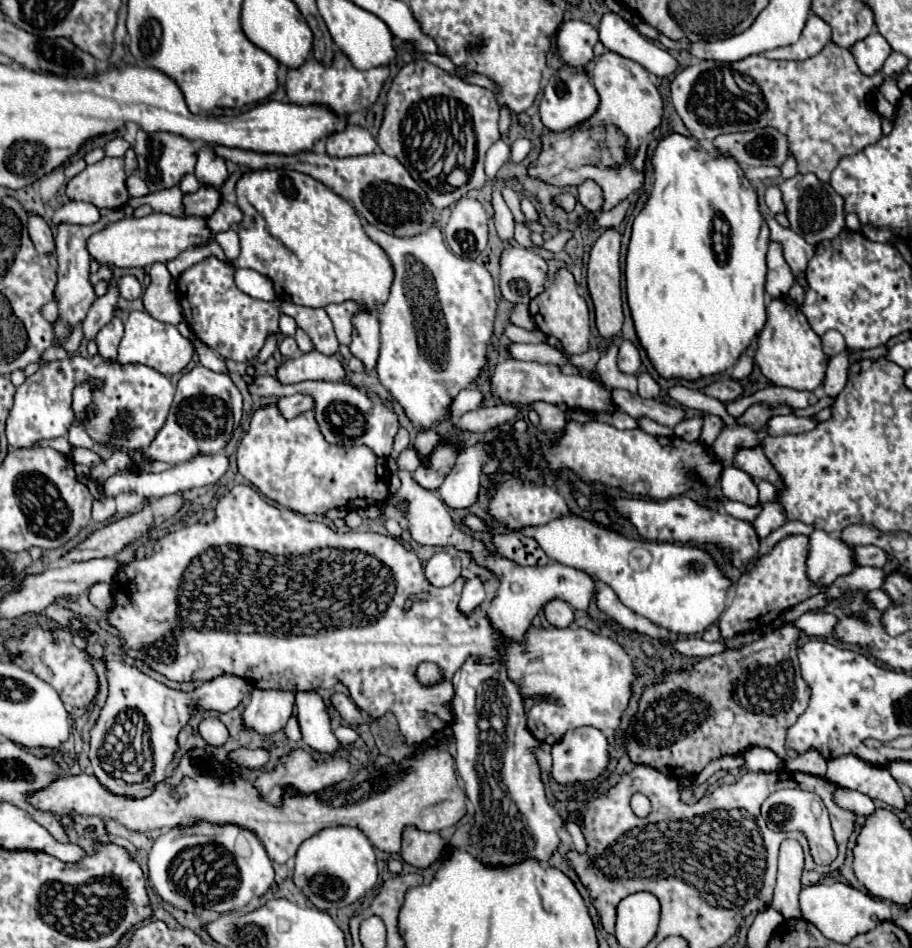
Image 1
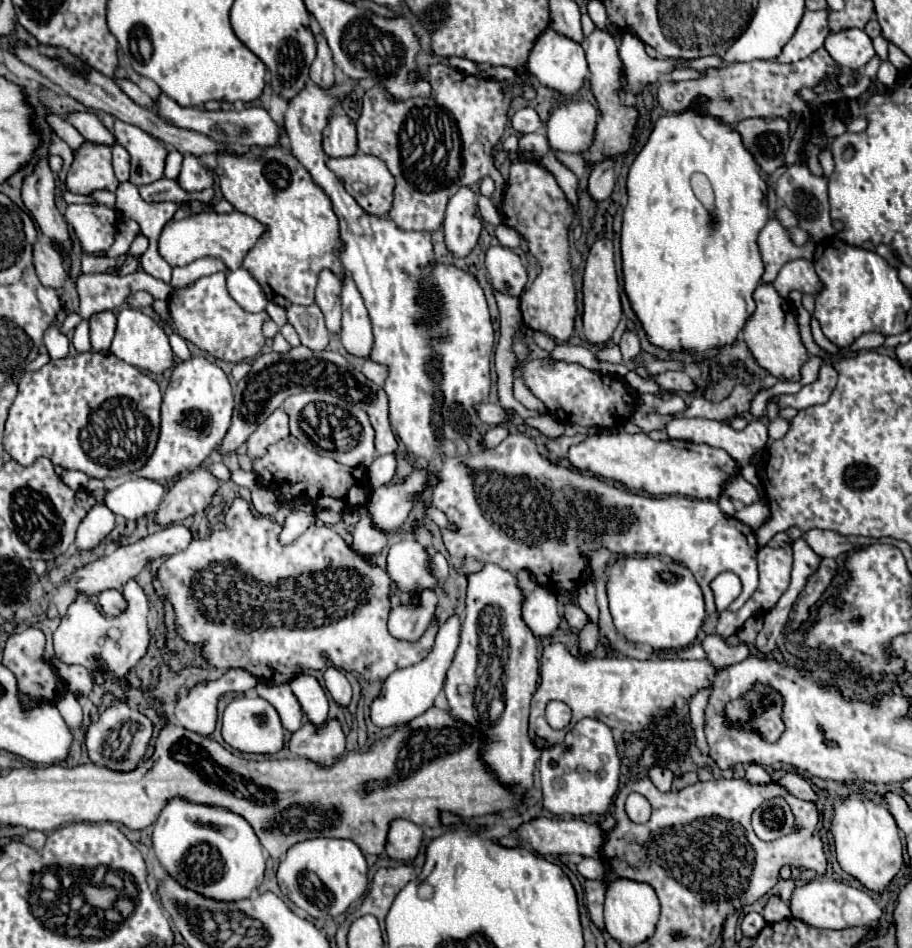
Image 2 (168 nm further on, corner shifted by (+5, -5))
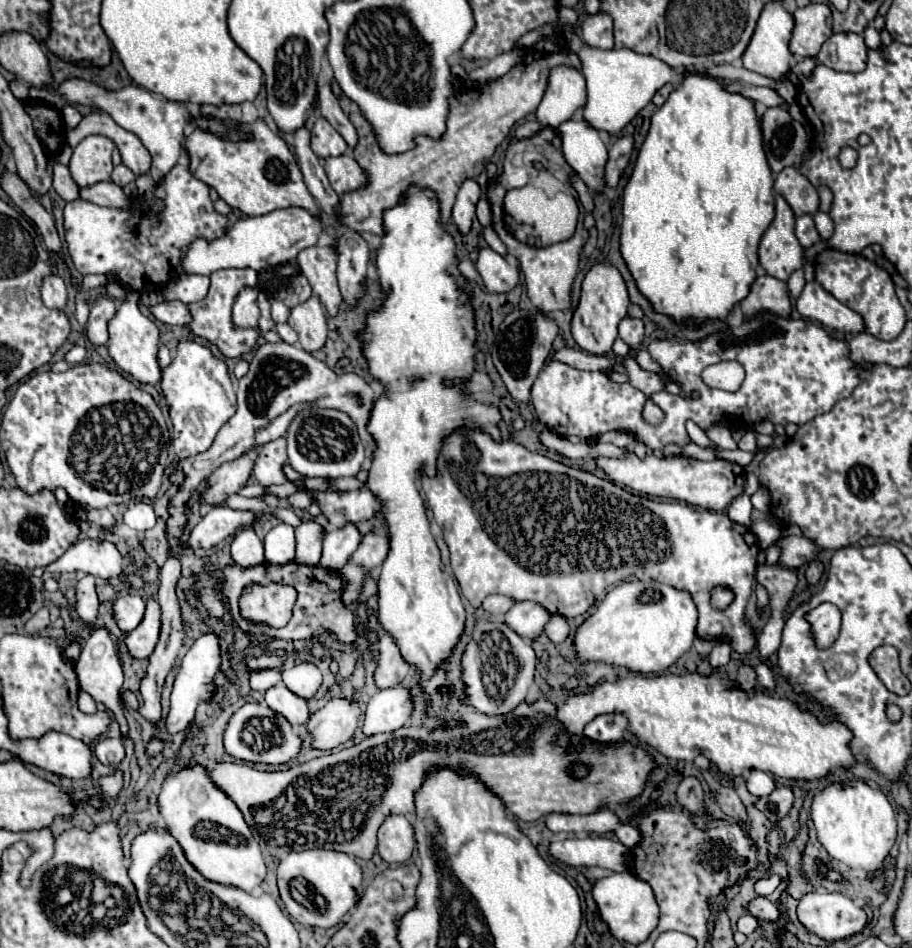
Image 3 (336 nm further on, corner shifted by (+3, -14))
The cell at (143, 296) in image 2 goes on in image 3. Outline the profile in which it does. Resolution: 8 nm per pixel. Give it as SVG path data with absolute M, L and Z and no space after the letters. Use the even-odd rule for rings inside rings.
M163 301L159 305L149 307L149 311L153 313L155 319L159 319L161 323L167 323L167 325L185 325L185 323L189 323L187 305L181 303L181 301Z

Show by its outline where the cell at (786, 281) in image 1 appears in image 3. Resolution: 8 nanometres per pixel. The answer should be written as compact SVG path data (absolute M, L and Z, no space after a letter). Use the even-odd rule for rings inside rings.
M775 195L775 207L777 215L759 243L759 265L767 275L787 281L803 265L803 247L793 233L795 215L781 195Z

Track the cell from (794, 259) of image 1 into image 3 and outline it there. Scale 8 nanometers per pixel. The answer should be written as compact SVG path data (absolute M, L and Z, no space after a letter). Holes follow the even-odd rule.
M811 281L805 285L801 297L797 299L797 311L801 313L801 317L819 321L821 325L825 325L825 329L831 329L837 333L855 335L863 331L863 319L847 305L839 303L817 281Z

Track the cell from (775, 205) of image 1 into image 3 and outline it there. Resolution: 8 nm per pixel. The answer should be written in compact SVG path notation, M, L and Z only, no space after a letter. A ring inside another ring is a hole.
M801 215L797 217L797 223L795 223L795 235L799 239L799 243L803 247L811 247L813 243L821 241L817 229L815 229L815 223L813 223L813 217L811 215Z

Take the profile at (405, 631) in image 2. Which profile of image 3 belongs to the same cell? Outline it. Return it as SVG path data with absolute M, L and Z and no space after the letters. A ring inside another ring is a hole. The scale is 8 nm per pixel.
M381 631L377 647L381 651L379 665L375 669L377 687L385 689L385 687L393 687L393 685L401 683L405 679L407 671L411 669L411 665L403 659L395 637L391 633L387 633L387 631Z

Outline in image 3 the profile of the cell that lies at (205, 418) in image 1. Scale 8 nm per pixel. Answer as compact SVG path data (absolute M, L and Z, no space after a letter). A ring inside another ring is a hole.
M195 341L179 343L173 363L167 369L163 369L161 389L169 407L169 417L173 425L171 443L173 443L175 459L177 459L173 463L173 473L169 475L169 481L175 487L181 487L185 481L181 461L191 455L199 455L207 451L217 431L235 415L235 407L237 407L235 389L229 379L225 363L215 359L207 347Z

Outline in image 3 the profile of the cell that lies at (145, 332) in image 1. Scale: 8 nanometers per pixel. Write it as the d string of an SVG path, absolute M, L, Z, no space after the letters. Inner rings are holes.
M129 293L129 301L119 305L117 315L109 321L109 345L107 345L107 349L109 349L109 355L113 357L113 361L123 371L133 375L137 381L149 383L149 385L157 385L161 381L161 367L159 367L159 359L157 359L159 329L149 317L145 317L139 311L135 293Z

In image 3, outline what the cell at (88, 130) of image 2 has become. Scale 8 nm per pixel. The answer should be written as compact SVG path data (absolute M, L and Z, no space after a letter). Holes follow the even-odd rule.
M65 107L63 111L61 111L61 115L63 115L63 121L65 121L65 125L67 125L67 129L75 129L79 123L81 123L81 119L83 119L83 115L75 109L75 107Z

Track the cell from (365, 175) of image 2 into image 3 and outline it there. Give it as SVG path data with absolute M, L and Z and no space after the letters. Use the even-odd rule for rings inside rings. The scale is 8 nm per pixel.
M351 155L327 159L325 171L327 171L329 181L333 183L333 189L339 195L345 195L349 191L357 191L369 183L367 171Z

